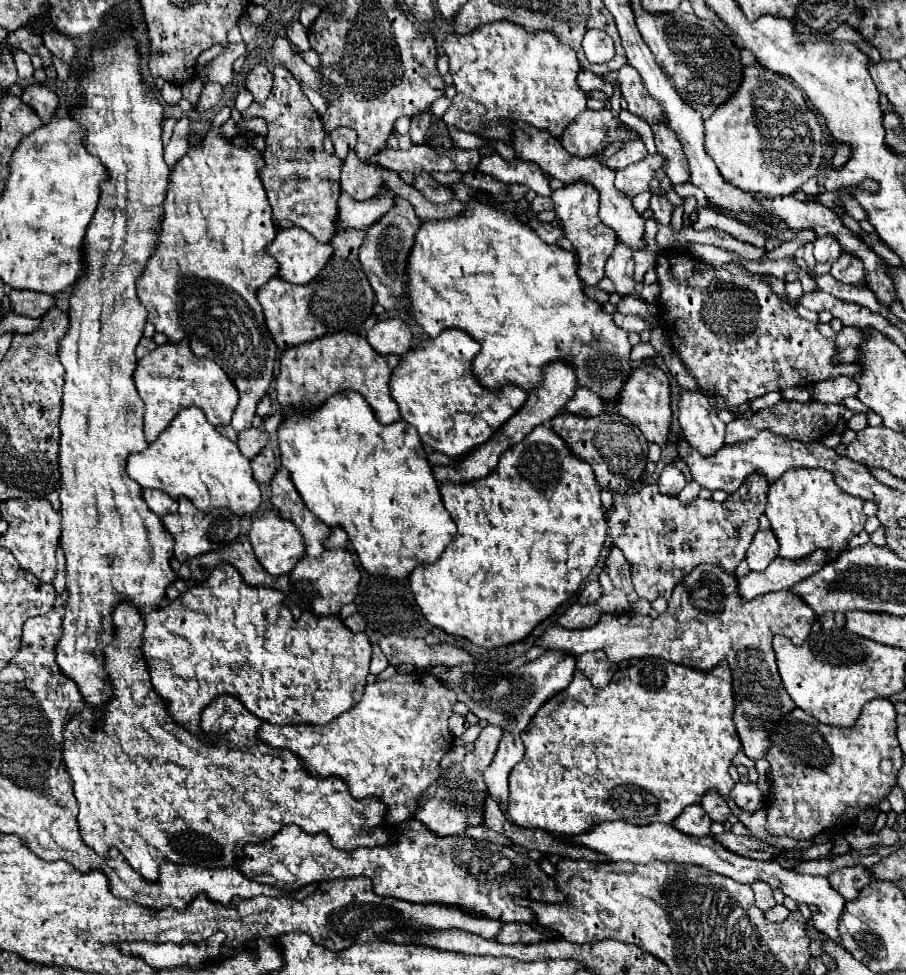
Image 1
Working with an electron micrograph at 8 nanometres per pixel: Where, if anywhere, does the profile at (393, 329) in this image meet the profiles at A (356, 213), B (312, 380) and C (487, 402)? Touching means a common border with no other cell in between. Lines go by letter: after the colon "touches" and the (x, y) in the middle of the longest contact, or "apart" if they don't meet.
A: apart
B: touches (374, 349)
C: touches (407, 350)

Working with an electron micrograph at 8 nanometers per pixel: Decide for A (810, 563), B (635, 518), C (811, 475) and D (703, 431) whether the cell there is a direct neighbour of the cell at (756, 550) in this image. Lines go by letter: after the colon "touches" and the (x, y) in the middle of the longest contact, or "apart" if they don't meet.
A: touches (765, 568)
B: touches (750, 542)
C: touches (776, 540)
D: apart

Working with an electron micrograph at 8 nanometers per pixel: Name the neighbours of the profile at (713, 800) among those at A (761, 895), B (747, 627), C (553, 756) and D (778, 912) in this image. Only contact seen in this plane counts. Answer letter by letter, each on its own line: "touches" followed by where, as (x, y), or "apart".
A: apart
B: apart
C: touches (714, 790)
D: apart

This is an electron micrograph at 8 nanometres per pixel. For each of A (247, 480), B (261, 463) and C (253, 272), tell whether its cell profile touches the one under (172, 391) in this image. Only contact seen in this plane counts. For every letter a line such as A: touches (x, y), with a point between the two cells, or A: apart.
A: touches (179, 412)
B: apart
C: touches (218, 366)

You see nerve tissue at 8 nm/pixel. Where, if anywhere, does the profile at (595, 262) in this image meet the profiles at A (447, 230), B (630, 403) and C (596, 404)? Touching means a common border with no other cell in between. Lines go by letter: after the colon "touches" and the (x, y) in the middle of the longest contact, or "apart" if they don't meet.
A: touches (578, 275)
B: apart
C: apart

